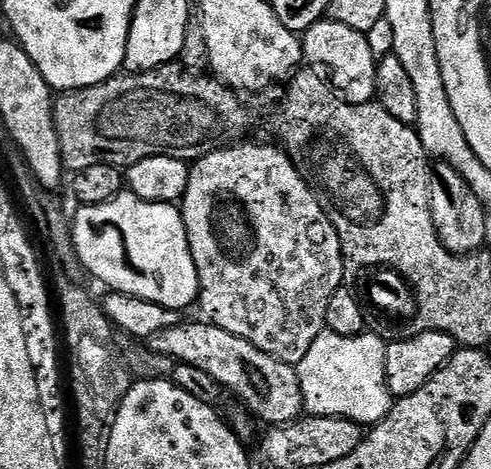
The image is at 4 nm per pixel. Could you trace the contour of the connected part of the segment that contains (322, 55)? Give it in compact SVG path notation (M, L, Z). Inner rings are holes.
M324 17L302 32L301 42L306 66L312 71L322 72L329 80L331 90L340 99L347 103L369 103L376 98L377 58L373 55L364 32L349 29L349 25L341 25L335 19Z

